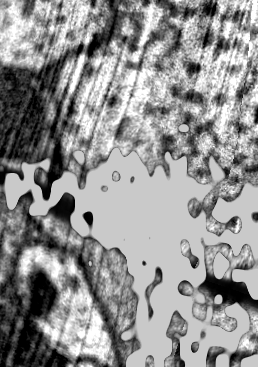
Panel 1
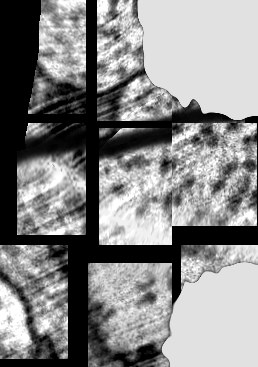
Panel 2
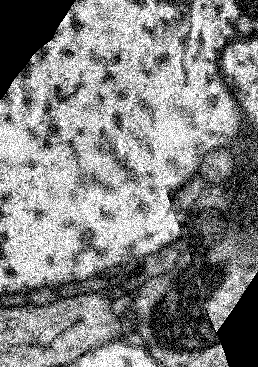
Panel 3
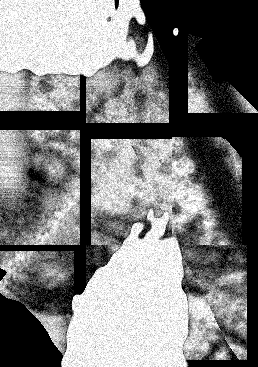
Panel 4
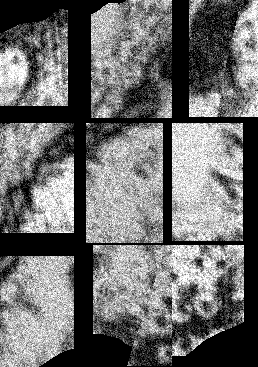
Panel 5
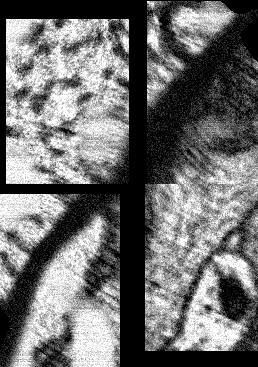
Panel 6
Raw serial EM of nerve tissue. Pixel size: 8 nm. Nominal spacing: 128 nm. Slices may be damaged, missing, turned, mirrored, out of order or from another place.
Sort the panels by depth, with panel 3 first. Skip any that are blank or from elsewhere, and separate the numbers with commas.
3, 4, 1, 6, 2, 5

